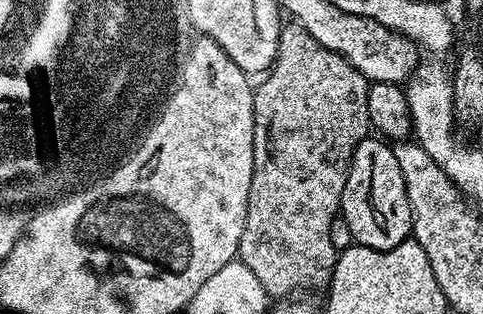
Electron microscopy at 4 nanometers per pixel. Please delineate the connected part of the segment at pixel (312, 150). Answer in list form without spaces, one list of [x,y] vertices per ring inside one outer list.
[[[297,22],[283,23],[281,40],[278,43],[278,59],[275,60],[274,67],[269,69],[266,78],[267,80],[262,85],[257,85],[254,88],[254,173],[248,198],[246,225],[244,226],[244,234],[240,238],[237,259],[241,260],[244,266],[248,266],[248,270],[252,270],[252,274],[256,274],[256,278],[260,278],[260,286],[264,286],[267,297],[290,298],[293,297],[290,296],[293,292],[298,292],[301,288],[325,289],[334,273],[338,252],[332,246],[329,230],[333,220],[340,216],[344,182],[350,173],[352,154],[361,140],[367,139],[372,128],[368,114],[368,94],[371,81],[367,80],[356,66],[352,66],[352,62],[348,62],[340,54],[322,46],[316,38],[312,38],[312,34],[304,26]]]

